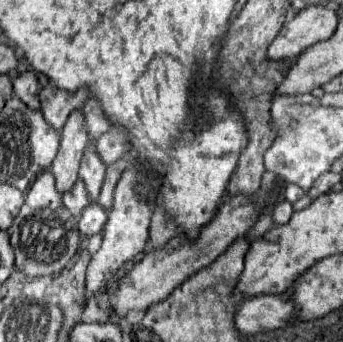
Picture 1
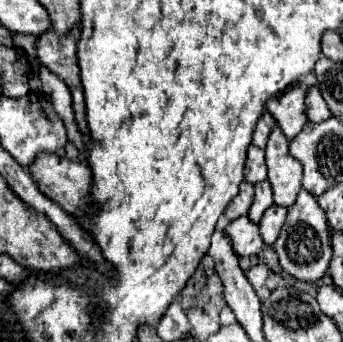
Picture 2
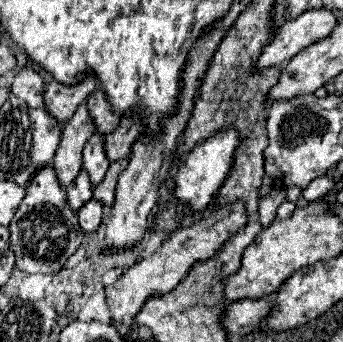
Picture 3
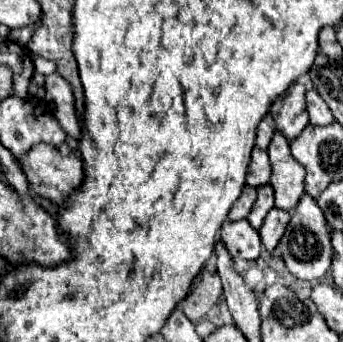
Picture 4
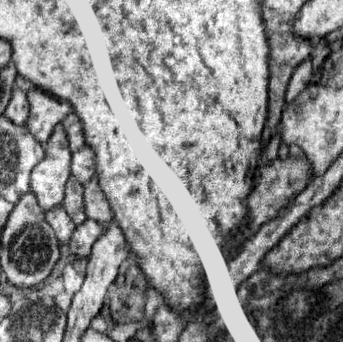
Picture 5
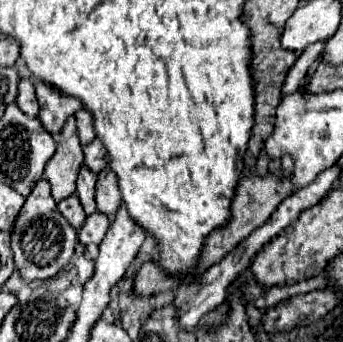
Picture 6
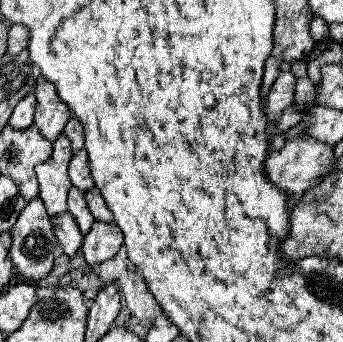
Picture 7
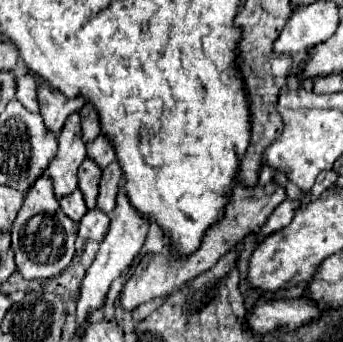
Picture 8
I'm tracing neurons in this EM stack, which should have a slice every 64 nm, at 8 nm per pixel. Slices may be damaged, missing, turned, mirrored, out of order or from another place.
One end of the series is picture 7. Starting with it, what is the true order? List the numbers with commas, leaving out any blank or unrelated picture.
7, 4, 2, 5, 6, 8, 1, 3

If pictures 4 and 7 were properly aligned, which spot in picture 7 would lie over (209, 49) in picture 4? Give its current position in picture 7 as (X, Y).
(133, 49)

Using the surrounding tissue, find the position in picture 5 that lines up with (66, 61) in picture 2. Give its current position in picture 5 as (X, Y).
(285, 56)

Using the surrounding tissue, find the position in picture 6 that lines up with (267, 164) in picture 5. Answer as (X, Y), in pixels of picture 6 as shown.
(256, 170)

